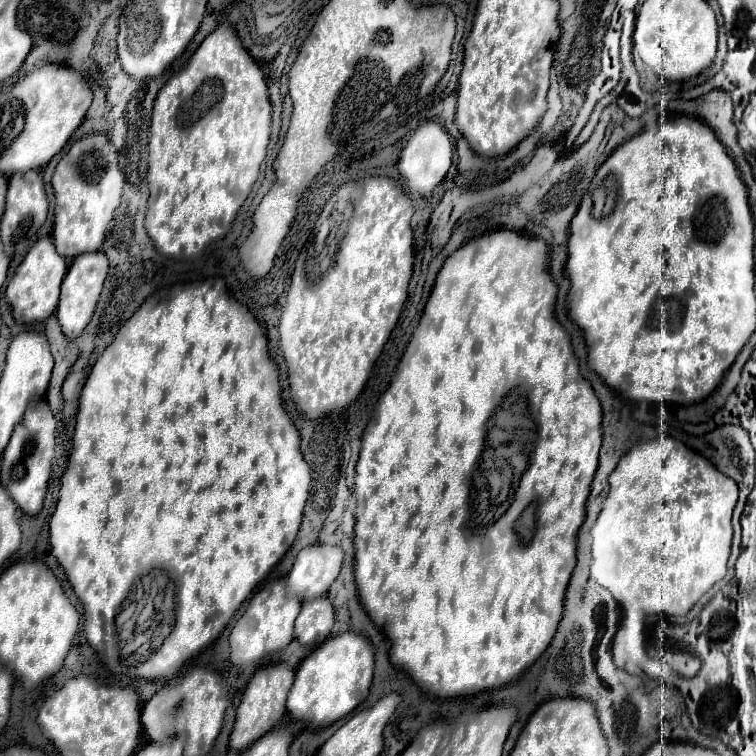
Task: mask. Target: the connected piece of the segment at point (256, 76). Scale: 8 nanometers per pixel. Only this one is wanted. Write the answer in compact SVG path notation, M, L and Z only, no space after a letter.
M220 23L216 31L200 43L188 65L158 91L154 101L148 141L150 165L146 179L150 197L146 231L160 253L194 257L200 255L210 241L220 239L230 231L238 209L248 199L260 175L260 165L270 141L270 117L272 105L264 73L242 47L236 31L228 23Z

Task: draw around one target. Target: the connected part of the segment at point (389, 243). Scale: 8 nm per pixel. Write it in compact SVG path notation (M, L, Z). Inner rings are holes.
M366 177L366 179L344 185L340 191L334 193L334 197L330 201L350 201L352 215L348 217L348 227L344 231L344 237L340 239L336 251L328 245L328 239L312 239L310 245L304 245L300 257L296 259L296 267L294 267L292 281L290 281L290 291L288 291L286 305L284 305L284 311L282 311L282 317L280 317L280 351L282 351L282 357L284 357L286 367L288 367L290 397L296 403L296 407L304 415L308 415L310 419L322 417L322 415L332 413L332 411L346 409L360 395L360 391L364 389L364 385L366 385L366 381L370 377L370 371L372 371L376 359L380 357L382 347L388 341L392 329L396 327L396 323L400 319L400 313L404 309L404 303L408 299L408 283L410 283L410 277L412 277L412 259L414 259L414 253L412 253L412 227L410 227L410 217L414 213L414 207L412 207L410 197L398 185L398 181L394 181L390 177ZM330 249L332 249L332 255L334 255L332 261L328 259Z

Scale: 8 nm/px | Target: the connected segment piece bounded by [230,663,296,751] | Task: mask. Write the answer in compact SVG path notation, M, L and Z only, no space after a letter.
M276 663L276 665L264 667L254 673L254 677L248 681L248 685L244 689L242 703L236 709L236 723L230 733L230 749L234 749L234 751L248 749L258 737L266 735L282 719L282 715L286 713L286 697L292 687L294 675L296 675L296 671L292 667L288 667L286 663Z

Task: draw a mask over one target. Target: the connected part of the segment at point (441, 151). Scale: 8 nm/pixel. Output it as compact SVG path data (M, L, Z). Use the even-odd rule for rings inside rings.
M428 121L416 129L410 141L404 145L398 161L398 171L406 179L410 191L418 195L430 195L432 189L444 179L452 161L452 143L446 129L434 121Z

